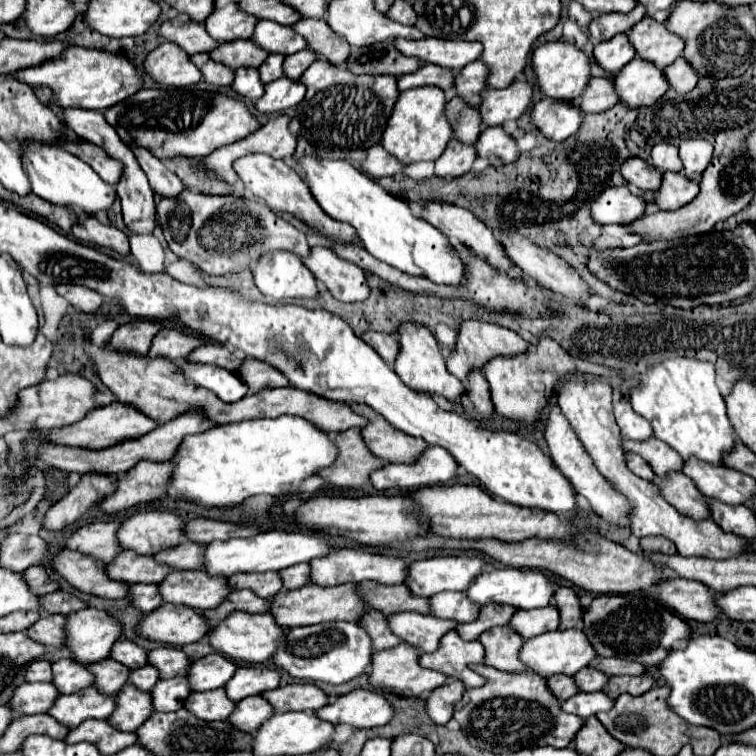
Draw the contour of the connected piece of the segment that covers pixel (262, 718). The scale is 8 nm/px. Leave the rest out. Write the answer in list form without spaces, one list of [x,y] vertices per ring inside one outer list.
[[[257,694],[237,702],[237,708],[233,710],[233,716],[229,720],[235,722],[239,730],[251,730],[251,734],[255,734],[255,730],[259,730],[261,724],[271,718],[271,714],[275,714],[275,708]]]

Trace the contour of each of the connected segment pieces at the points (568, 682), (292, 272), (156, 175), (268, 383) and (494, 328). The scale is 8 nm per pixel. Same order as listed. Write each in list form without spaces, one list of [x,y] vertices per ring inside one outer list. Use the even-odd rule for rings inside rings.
[[[553,674],[547,678],[547,684],[549,684],[549,690],[561,700],[569,700],[571,696],[575,696],[579,692],[575,678],[567,676],[567,674]]]
[[[287,250],[263,254],[251,272],[257,288],[269,300],[313,298],[319,292],[309,268]]]
[[[129,146],[129,148],[133,150],[133,154],[135,154],[139,166],[143,168],[143,172],[147,174],[153,192],[157,192],[161,196],[175,196],[175,194],[179,194],[185,188],[183,182],[175,176],[175,172],[167,170],[163,160],[155,158],[145,148],[139,148],[139,146]]]
[[[245,358],[245,362],[237,368],[237,374],[249,386],[249,392],[259,392],[263,388],[279,388],[289,386],[289,382],[277,370],[271,370],[265,362],[255,362],[253,358]]]
[[[465,320],[459,326],[459,336],[457,336],[457,344],[453,348],[453,352],[445,358],[447,370],[451,374],[455,374],[461,382],[465,382],[467,372],[473,368],[483,368],[483,364],[493,358],[493,356],[515,356],[521,354],[523,350],[527,350],[529,344],[515,334],[509,328],[497,326],[497,324],[487,324],[487,322],[479,322],[479,320]]]

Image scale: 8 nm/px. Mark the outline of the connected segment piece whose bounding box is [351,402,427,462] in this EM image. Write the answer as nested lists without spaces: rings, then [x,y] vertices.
[[[353,402],[351,410],[369,420],[369,424],[361,428],[361,434],[373,456],[385,462],[413,462],[427,448],[427,442],[423,442],[423,438],[411,438],[409,434],[395,430],[369,406]]]

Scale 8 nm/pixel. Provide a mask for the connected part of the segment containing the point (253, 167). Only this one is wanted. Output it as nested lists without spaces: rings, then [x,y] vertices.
[[[249,154],[249,156],[243,156],[243,158],[235,160],[233,170],[237,172],[243,186],[255,198],[263,198],[265,204],[273,212],[277,212],[277,214],[293,214],[295,218],[299,218],[301,222],[305,222],[307,226],[315,228],[317,232],[321,232],[325,236],[339,238],[343,242],[355,242],[357,240],[355,230],[351,230],[351,226],[347,226],[345,222],[335,222],[333,218],[323,214],[321,206],[315,202],[315,198],[311,198],[311,192],[303,186],[303,178],[299,178],[299,172],[295,168],[291,168],[285,160],[273,160],[267,154]]]

